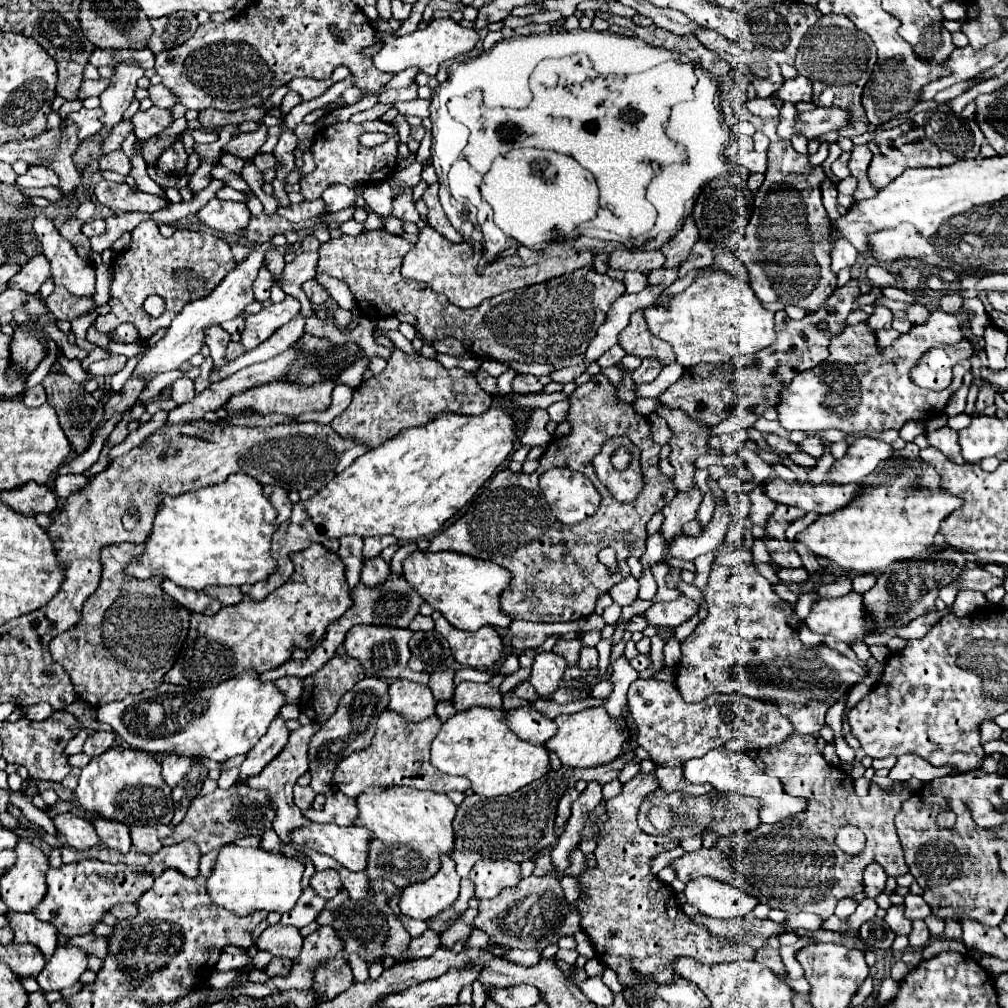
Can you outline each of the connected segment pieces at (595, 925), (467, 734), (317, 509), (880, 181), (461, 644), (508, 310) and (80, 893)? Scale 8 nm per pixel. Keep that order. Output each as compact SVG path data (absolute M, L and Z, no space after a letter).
M638 773L624 785L618 797L606 801L610 819L602 825L604 839L594 851L598 863L578 877L580 899L572 903L580 915L580 927L592 941L598 959L618 973L622 985L636 983L633 969L650 975L652 981L674 981L678 977L672 969L676 957L692 957L702 963L754 959L754 949L748 949L748 945L720 945L720 941L708 937L706 929L692 925L680 909L674 889L650 873L650 859L654 855L680 845L678 839L646 835L636 823L642 799L656 787L658 781L654 775Z
M466 709L458 711L456 715L448 717L448 721L442 725L440 733L432 741L432 765L446 773L446 775L460 775L468 777L472 783L472 791L482 797L496 797L496 795L510 795L518 791L520 787L532 783L534 779L546 775L550 771L548 763L548 751L542 745L532 745L528 741L522 741L516 737L510 727L504 721L506 709Z
M488 409L476 417L444 413L424 427L408 429L404 431L404 435L396 435L384 441L380 447L370 449L348 469L336 475L326 487L316 491L308 501L298 501L292 505L288 529L284 533L280 529L272 535L272 557L276 557L278 567L266 581L252 585L248 597L264 599L280 583L286 583L292 573L292 563L288 555L308 549L312 543L326 543L344 535L358 535L362 539L376 535L394 535L400 541L414 541L434 535L494 475L494 471L514 449L514 439L516 435L510 415L504 409Z
M952 103L942 105L930 105L926 111L920 111L912 121L906 121L904 125L898 125L890 131L884 131L876 135L868 149L874 153L868 179L876 189L882 189L892 179L898 177L904 169L918 169L918 167L944 167L960 159L976 159L978 149L984 141L984 135L978 127L978 123L972 117L962 117L952 109Z
M438 611L432 613L432 619L436 631L448 639L458 663L474 669L488 669L502 657L502 639L494 627L484 625L478 631L462 631L452 627Z
M384 229L364 231L356 237L340 235L340 237L332 237L330 241L320 245L320 251L318 251L320 257L318 257L316 271L344 281L350 287L350 291L354 293L356 307L364 317L380 321L384 317L410 313L416 317L414 327L426 343L436 343L446 337L456 337L472 357L482 359L482 361L494 359L494 361L504 361L504 363L518 361L518 363L552 363L554 365L568 357L586 353L586 347L594 339L598 327L606 323L612 303L620 295L624 295L624 283L618 283L618 281L610 279L608 275L600 275L594 269L578 269L578 273L556 277L548 283L500 293L488 301L482 301L478 307L460 309L460 307L450 305L446 297L442 297L442 301L440 301L440 295L434 293L428 285L418 283L418 281L408 281L400 275L402 259L412 247L414 245L410 241L406 241L404 237L392 235Z
M84 859L78 863L62 865L58 869L48 869L46 885L48 893L34 909L40 921L52 923L60 935L74 937L92 931L92 925L102 919L102 915L118 903L136 903L142 893L152 887L154 877L144 875L142 867L130 867L124 863L112 865L98 859Z

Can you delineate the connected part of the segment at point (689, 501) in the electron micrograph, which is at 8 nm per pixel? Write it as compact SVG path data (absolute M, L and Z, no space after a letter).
M692 489L692 493L678 493L664 509L664 523L660 527L660 535L664 539L664 557L660 559L660 563L666 563L672 559L670 555L670 547L674 543L676 537L680 537L682 533L682 525L686 521L692 521L696 517L698 505L702 501L702 493L696 489Z

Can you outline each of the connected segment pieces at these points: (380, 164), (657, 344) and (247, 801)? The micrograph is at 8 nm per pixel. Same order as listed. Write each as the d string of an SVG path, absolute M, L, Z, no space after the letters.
M346 121L346 123L334 123L334 125L328 125L328 127L322 127L316 133L316 139L314 139L314 145L312 145L312 155L314 155L314 161L316 161L316 169L300 179L300 187L302 187L300 193L304 195L306 201L318 199L328 185L344 183L344 185L354 189L354 187L364 185L368 181L382 179L384 171L394 167L394 153L398 151L396 143L388 141L380 147L366 149L358 143L358 137L362 135L362 129L372 129L372 131L382 131L384 129L384 133L396 133L394 127L390 123L384 123L384 121L366 121L366 123L358 123L358 125L352 123L352 121Z
M638 309L638 311L634 311L634 313L630 315L630 323L628 323L628 327L620 333L618 343L620 343L620 347L622 347L626 353L638 355L640 359L644 359L644 357L656 357L656 359L660 359L664 365L674 363L672 347L650 333L650 329L648 329L648 325L646 325L646 321L644 321L644 311L642 311L642 309Z
M234 783L228 791L216 789L210 795L198 795L192 799L186 817L178 827L174 827L172 835L162 839L164 845L174 845L180 841L192 841L200 847L200 853L210 853L212 849L232 843L244 837L262 837L264 831L272 829L272 821L276 817L276 807L268 799L268 791L250 789L244 783Z

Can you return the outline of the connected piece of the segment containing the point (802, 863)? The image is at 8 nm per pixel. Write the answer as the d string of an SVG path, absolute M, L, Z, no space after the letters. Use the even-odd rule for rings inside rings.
M790 735L780 747L768 747L758 751L760 759L766 763L766 773L774 775L782 781L784 791L788 795L802 795L808 797L808 807L806 807L806 829L810 829L810 839L796 839L792 837L780 837L780 831L770 835L774 843L758 843L756 833L734 833L728 837L720 837L710 849L700 847L698 851L692 853L684 853L682 857L670 861L670 867L676 871L676 877L682 883L694 881L702 875L714 877L718 881L724 883L732 883L738 889L744 889L746 893L754 895L760 903L770 905L772 909L782 909L788 913L794 911L812 911L818 913L822 919L828 919L834 913L836 903L842 897L852 897L858 895L862 891L862 871L868 863L880 863L886 873L890 877L898 877L908 873L908 865L904 863L904 853L896 835L896 827L894 827L894 817L900 811L902 803L912 795L908 785L900 785L894 783L892 791L884 791L878 785L872 785L869 788L868 795L859 797L854 795L854 785L850 775L840 769L840 767L830 767L824 757L818 753L816 749L816 737L814 735ZM842 825L856 825L858 829L862 829L862 833L866 835L866 849L858 855L846 855L842 849L838 849L838 845L834 843L836 839L836 831Z

